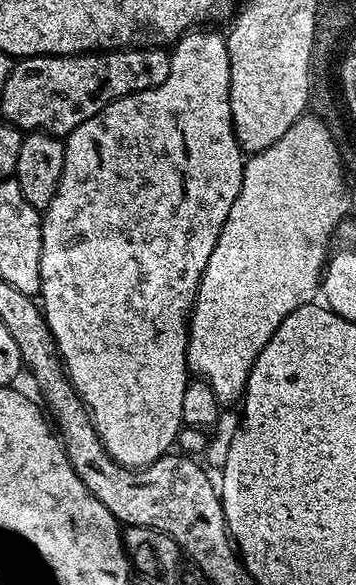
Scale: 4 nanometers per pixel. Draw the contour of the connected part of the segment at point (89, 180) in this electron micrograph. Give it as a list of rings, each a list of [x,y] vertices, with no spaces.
[[[192,29],[186,35],[181,36],[174,44],[173,50],[170,52],[171,68],[169,69],[169,77],[164,83],[157,85],[153,89],[145,89],[144,91],[138,91],[132,95],[115,99],[109,105],[102,107],[93,117],[89,117],[89,121],[77,125],[77,129],[73,129],[70,135],[66,136],[65,165],[61,173],[61,181],[57,185],[57,193],[53,197],[53,201],[41,215],[43,232],[41,233],[41,289],[39,290],[39,295],[41,296],[43,318],[46,319],[47,327],[55,339],[55,346],[59,348],[59,355],[67,376],[72,385],[75,386],[75,391],[82,397],[83,406],[87,408],[90,414],[100,441],[103,442],[112,459],[117,460],[126,467],[148,467],[153,461],[157,461],[174,448],[171,446],[174,445],[175,438],[179,435],[179,430],[184,430],[185,424],[183,422],[183,414],[181,413],[181,400],[185,397],[185,389],[189,382],[189,368],[187,365],[189,320],[191,312],[195,310],[195,298],[199,292],[201,277],[205,273],[205,265],[209,265],[209,253],[213,253],[213,249],[217,245],[217,237],[225,225],[225,217],[229,217],[229,209],[233,209],[233,201],[243,184],[245,152],[239,147],[235,130],[231,124],[231,110],[229,109],[229,53],[227,52],[227,40],[222,34],[218,35],[215,31],[203,30],[207,29]]]

